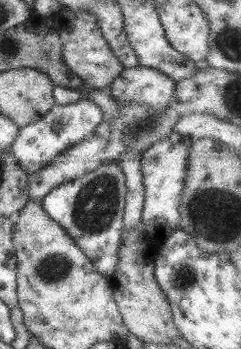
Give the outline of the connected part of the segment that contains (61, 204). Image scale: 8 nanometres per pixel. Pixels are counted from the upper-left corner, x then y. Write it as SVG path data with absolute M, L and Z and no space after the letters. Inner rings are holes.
M107 161L92 172L53 188L40 203L46 214L74 239L95 269L107 276L119 263L126 195L124 173L116 162Z

